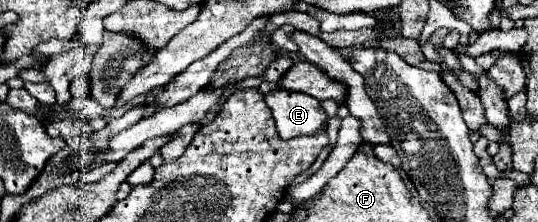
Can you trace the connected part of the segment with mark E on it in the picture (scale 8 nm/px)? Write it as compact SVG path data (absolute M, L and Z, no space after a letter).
M280 88L274 94L266 94L266 104L272 110L276 132L282 140L314 136L328 124L328 116L320 100L304 92L288 92Z

